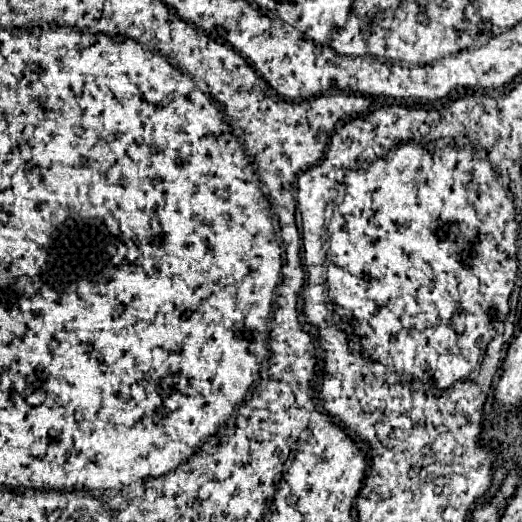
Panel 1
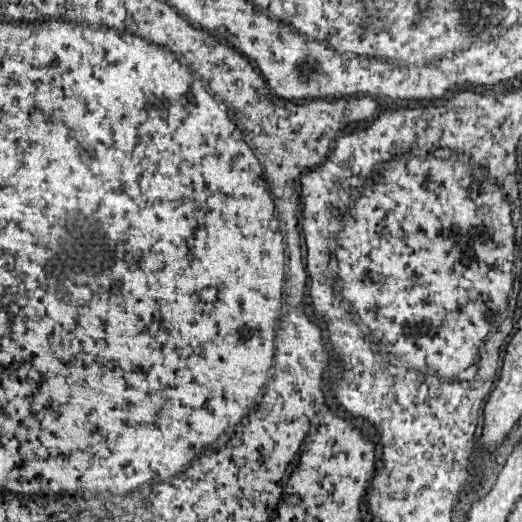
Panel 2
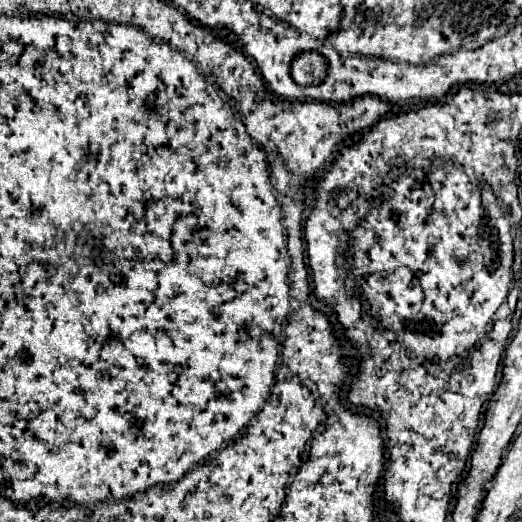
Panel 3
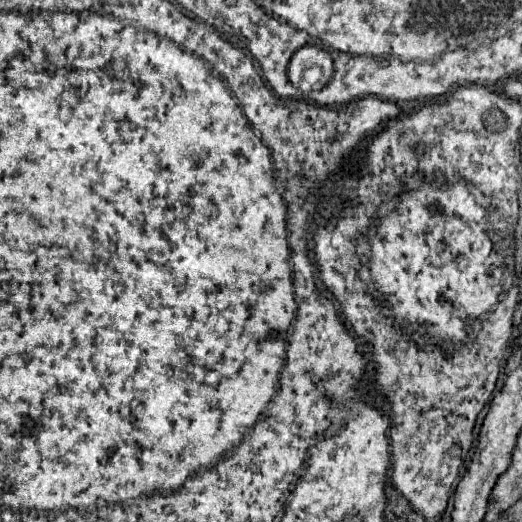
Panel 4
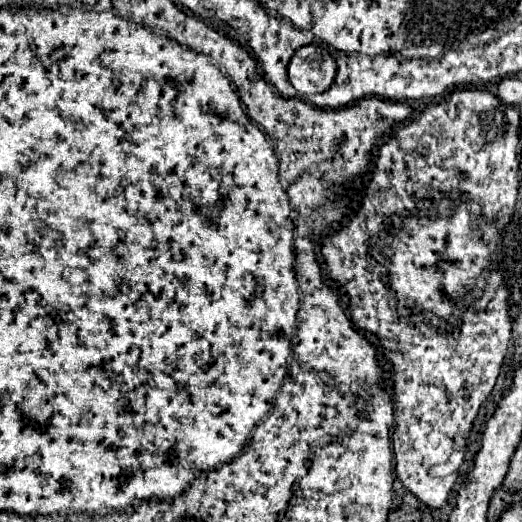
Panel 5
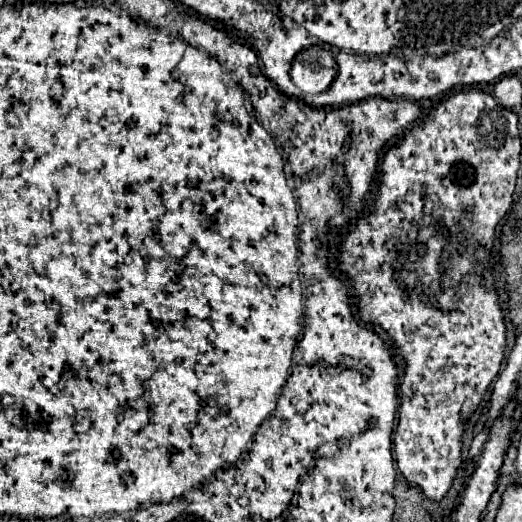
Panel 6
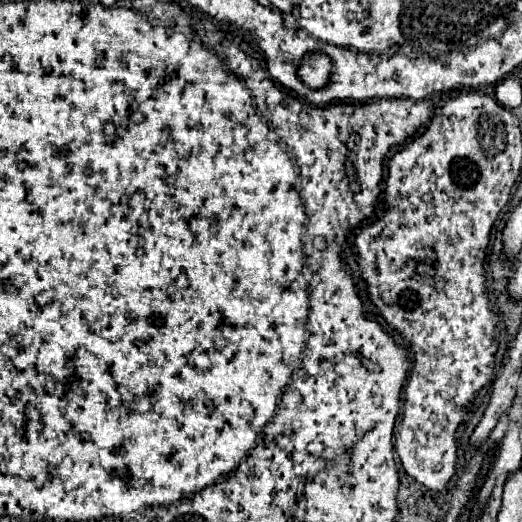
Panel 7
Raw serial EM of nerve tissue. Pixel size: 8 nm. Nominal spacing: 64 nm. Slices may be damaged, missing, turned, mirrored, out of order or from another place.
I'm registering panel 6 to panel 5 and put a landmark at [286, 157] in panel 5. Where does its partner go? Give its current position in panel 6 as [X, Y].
[286, 157]

